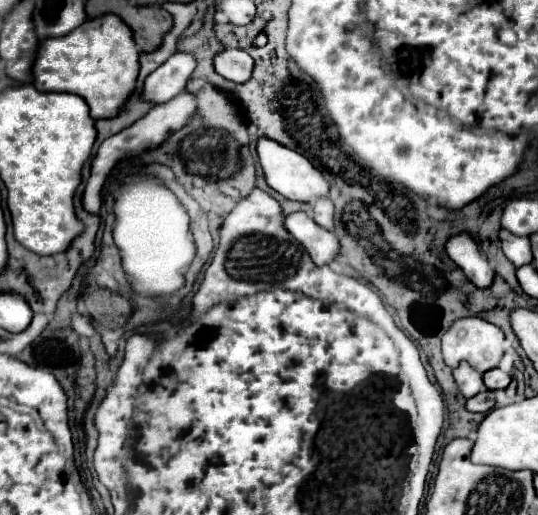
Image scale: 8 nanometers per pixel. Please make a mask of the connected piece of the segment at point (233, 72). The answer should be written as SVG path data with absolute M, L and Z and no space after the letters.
M226 49L214 57L216 73L226 77L232 83L246 83L252 77L254 59L242 49Z

